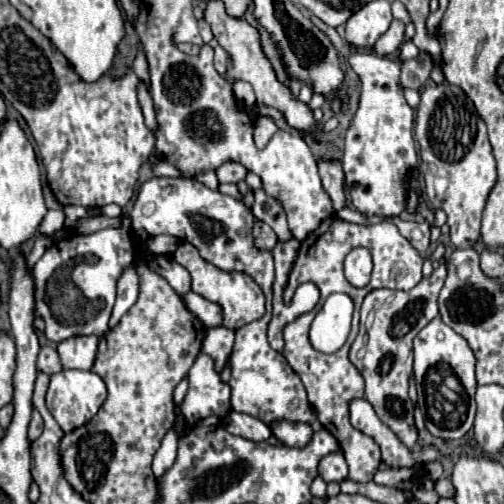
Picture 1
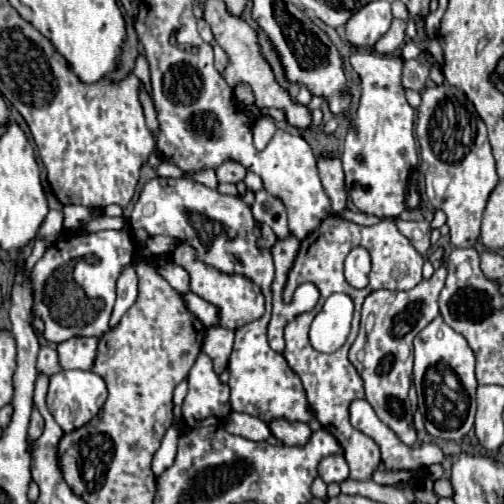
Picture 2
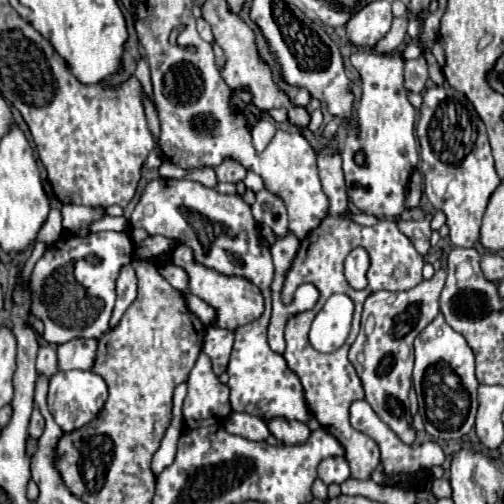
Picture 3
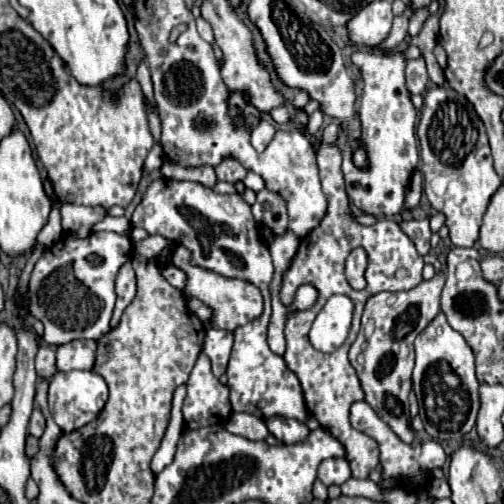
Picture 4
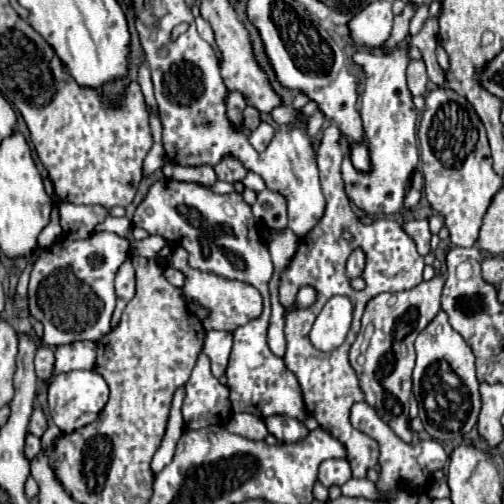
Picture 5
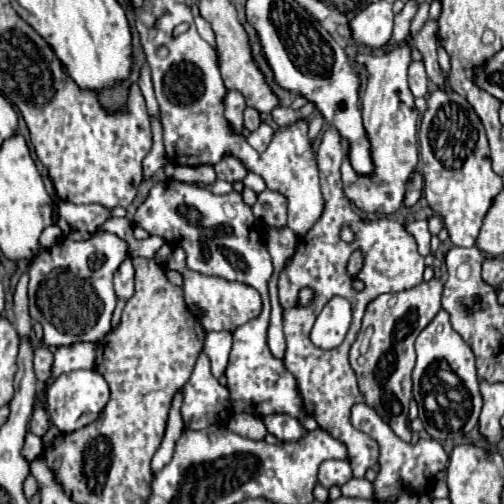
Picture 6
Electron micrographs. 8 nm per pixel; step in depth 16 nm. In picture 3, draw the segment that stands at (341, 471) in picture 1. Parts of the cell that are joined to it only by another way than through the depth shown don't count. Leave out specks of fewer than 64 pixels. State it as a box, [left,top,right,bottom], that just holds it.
[318,458,350,486]

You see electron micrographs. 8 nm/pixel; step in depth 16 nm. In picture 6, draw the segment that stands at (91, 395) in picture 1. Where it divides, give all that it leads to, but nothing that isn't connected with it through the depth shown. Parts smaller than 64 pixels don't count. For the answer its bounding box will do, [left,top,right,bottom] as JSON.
[48,370,110,432]

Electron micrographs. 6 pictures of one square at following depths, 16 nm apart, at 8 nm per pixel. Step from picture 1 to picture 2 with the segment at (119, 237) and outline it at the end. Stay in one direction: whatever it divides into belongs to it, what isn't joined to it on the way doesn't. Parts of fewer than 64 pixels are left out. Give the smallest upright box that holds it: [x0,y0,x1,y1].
[30,222,136,344]

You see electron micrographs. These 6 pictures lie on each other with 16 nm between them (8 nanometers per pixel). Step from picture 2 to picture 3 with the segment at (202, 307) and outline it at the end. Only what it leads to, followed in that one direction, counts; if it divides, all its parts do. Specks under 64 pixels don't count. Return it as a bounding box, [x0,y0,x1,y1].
[186,296,214,324]

